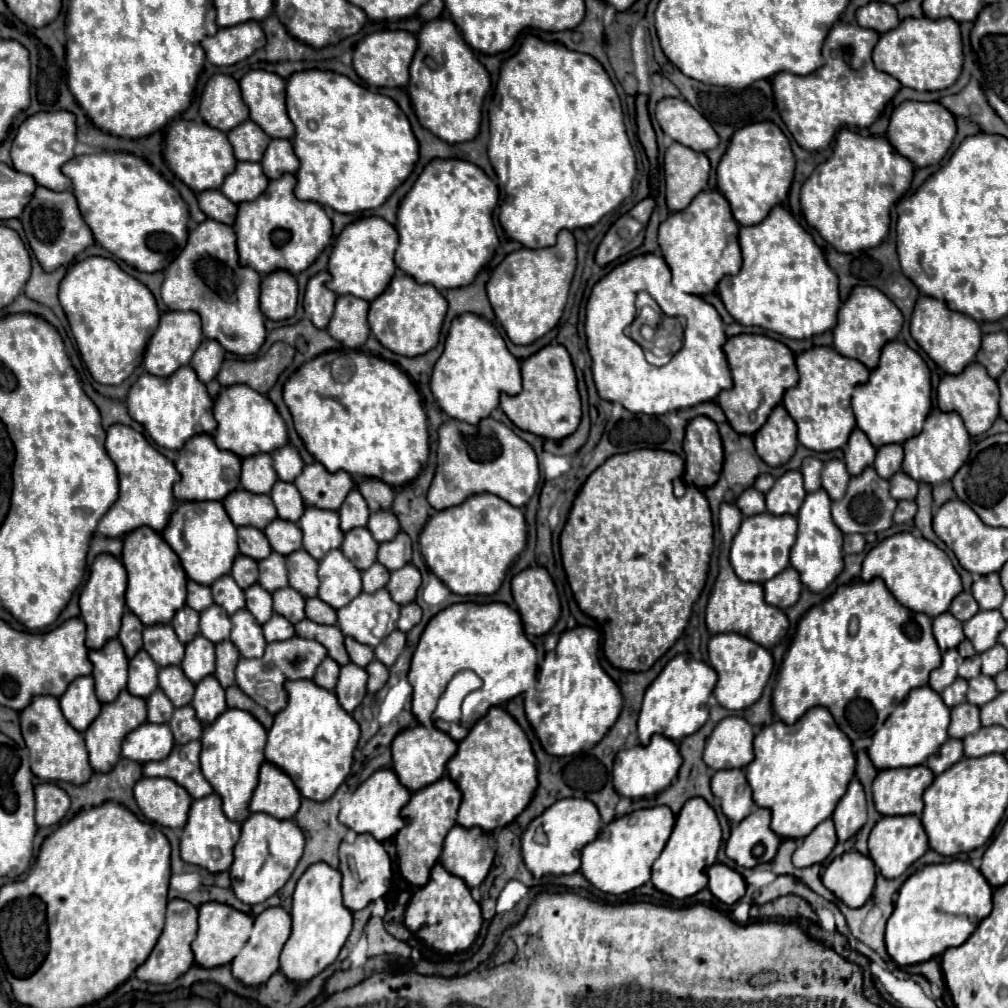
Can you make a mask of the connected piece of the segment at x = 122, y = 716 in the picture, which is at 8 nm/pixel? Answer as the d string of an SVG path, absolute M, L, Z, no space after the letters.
M126 689L120 691L120 695L118 695L116 701L102 705L102 711L96 717L96 721L92 721L92 725L84 731L86 747L88 747L88 753L90 753L90 765L92 765L94 771L108 773L116 765L116 761L120 759L120 747L122 747L124 737L132 729L136 729L138 725L142 725L146 721L146 715L148 715L146 701L142 697L136 697L136 695L128 693Z

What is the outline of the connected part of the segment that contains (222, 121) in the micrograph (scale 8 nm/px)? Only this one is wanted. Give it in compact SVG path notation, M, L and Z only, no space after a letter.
M224 73L212 75L202 91L200 115L220 131L230 131L240 121L246 121L248 107L242 101L238 81Z

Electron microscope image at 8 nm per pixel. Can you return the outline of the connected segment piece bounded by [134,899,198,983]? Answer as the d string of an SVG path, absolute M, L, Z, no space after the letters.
M172 899L168 903L168 911L166 911L166 925L164 931L158 939L158 943L154 945L150 957L136 969L136 977L142 981L150 981L150 983L172 983L176 977L180 977L182 973L186 973L192 965L194 965L194 953L190 949L194 937L196 937L196 929L198 929L198 909L182 899Z

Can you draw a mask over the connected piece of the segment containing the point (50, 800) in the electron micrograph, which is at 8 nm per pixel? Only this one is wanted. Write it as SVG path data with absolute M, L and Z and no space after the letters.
M40 783L36 791L36 823L38 827L50 827L64 819L70 809L70 797L56 783Z

